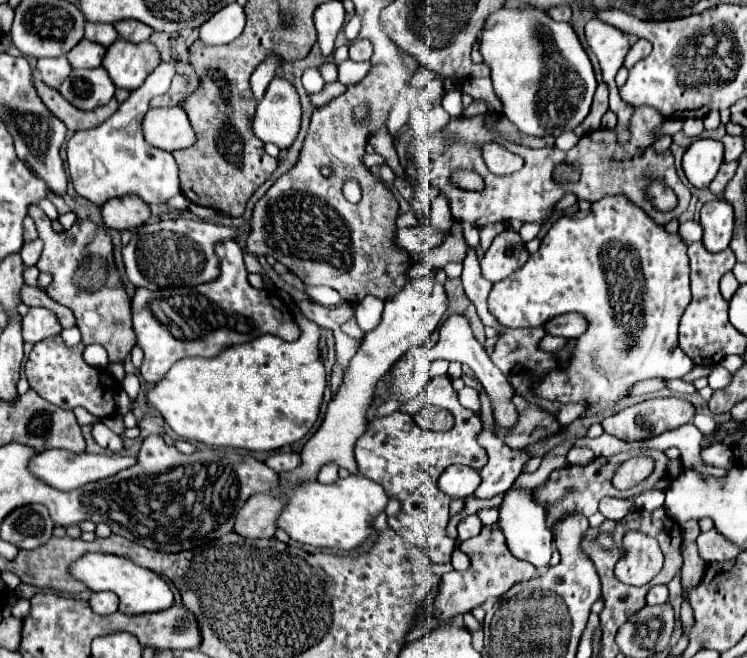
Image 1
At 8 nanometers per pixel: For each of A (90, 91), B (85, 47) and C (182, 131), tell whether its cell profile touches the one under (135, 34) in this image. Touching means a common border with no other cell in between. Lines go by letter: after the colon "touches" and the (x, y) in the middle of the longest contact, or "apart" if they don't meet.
A: apart
B: apart
C: apart

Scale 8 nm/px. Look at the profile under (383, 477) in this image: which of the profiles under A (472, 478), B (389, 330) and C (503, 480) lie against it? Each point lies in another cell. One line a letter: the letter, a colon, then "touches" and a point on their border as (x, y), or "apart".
A: touches (448, 467)
B: touches (355, 444)
C: touches (483, 447)

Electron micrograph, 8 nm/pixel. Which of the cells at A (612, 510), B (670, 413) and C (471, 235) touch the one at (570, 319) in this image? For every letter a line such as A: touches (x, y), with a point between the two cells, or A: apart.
A: apart
B: apart
C: apart

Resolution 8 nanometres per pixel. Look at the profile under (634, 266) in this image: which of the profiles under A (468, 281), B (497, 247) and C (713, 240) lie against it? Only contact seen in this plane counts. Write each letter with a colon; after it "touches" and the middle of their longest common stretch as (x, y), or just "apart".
A: touches (489, 310)
B: touches (514, 271)
C: apart

